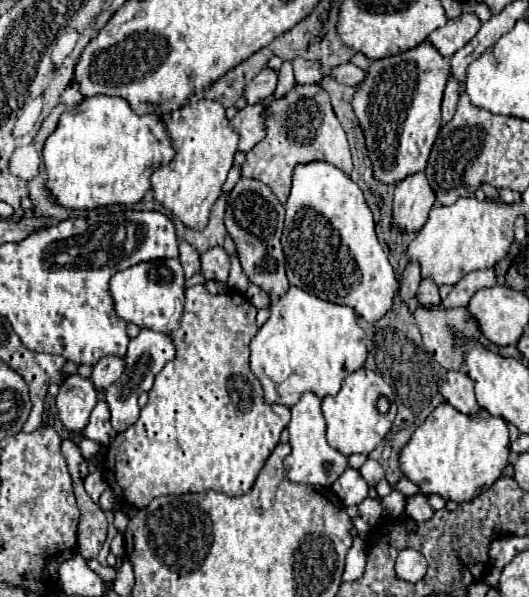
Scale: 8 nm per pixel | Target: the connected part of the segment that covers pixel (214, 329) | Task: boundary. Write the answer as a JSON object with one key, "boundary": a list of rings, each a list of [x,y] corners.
{"boundary":[[[204,285],[186,289],[180,327],[168,333],[174,341],[176,357],[156,375],[148,391],[148,403],[140,411],[140,419],[124,433],[116,435],[114,443],[104,453],[104,477],[122,503],[142,509],[160,495],[200,493],[206,489],[226,495],[244,495],[250,491],[268,455],[278,445],[282,429],[290,421],[290,409],[280,403],[266,403],[264,389],[250,371],[250,341],[256,333],[256,307],[246,295],[210,295]]]}

